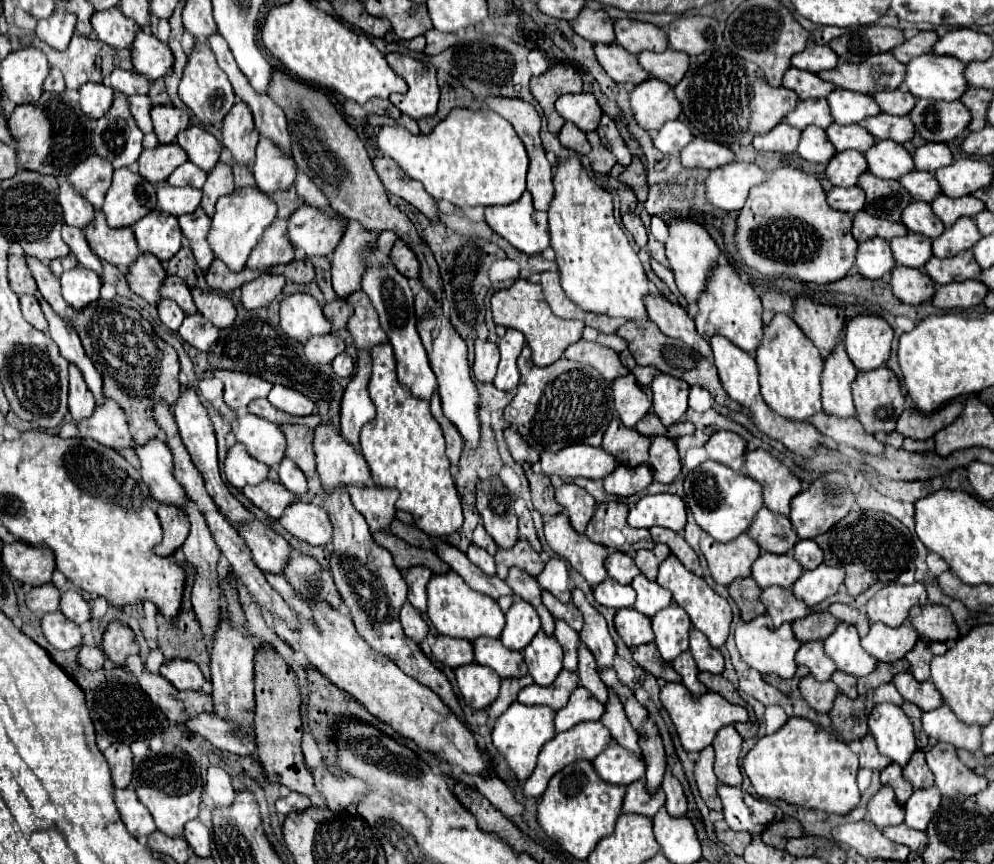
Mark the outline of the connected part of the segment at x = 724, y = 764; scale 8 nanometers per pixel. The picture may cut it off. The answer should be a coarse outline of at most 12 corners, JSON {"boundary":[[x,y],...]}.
{"boundary":[[733,725],[713,741],[715,775],[725,785],[739,787],[743,739]]}

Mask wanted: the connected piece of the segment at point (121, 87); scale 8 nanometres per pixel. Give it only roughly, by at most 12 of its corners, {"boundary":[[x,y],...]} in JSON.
{"boundary":[[113,69],[111,87],[131,95],[145,95],[151,87],[137,71]]}

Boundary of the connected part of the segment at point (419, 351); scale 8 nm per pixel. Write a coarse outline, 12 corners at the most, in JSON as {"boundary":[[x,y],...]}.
{"boundary":[[395,265],[361,277],[397,359],[397,377],[431,399],[437,379],[415,329],[413,291]]}

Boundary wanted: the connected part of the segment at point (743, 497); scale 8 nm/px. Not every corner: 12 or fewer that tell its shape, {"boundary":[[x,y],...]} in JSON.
{"boundary":[[723,463],[685,477],[685,503],[727,543],[749,529],[763,487]]}

